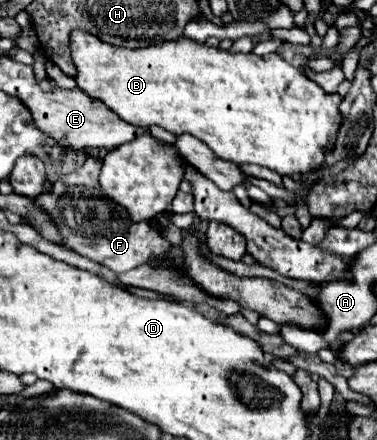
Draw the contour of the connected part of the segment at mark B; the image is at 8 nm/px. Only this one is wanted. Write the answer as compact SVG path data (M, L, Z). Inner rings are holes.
M73 30L73 62L77 66L77 86L89 96L99 98L107 108L119 114L129 124L149 128L153 124L173 132L191 134L205 142L215 156L235 164L259 164L277 174L307 174L315 166L325 164L325 156L333 152L337 128L341 128L341 96L327 94L319 84L309 80L299 68L285 62L279 54L265 56L229 52L197 44L185 36L165 42L161 46L147 46L139 50L115 48L99 38Z

